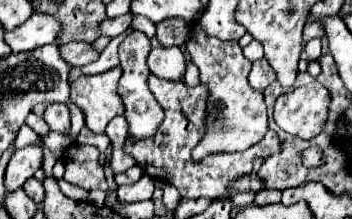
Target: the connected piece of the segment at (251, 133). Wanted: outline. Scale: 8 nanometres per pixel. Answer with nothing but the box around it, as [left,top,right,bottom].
[185,21,269,161]

